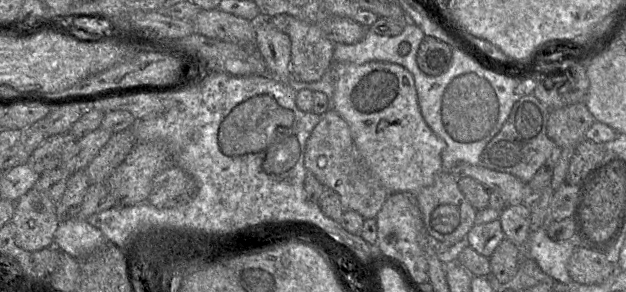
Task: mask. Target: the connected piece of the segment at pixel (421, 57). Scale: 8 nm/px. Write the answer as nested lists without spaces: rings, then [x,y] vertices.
[[[425,36],[417,52],[417,64],[429,76],[445,73],[451,63],[452,47],[431,36]]]

